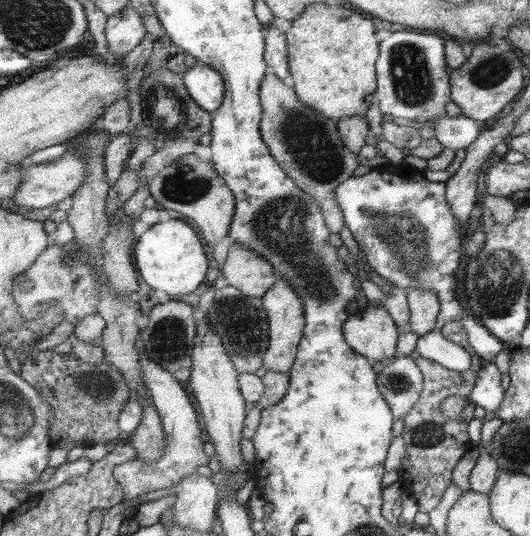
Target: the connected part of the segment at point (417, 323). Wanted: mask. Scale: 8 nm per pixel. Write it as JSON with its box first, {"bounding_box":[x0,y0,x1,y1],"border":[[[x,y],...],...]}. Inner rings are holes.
{"bounding_box":[408,289,440,335],"border":[[[415,289],[408,293],[411,313],[411,327],[418,335],[428,335],[438,325],[440,315],[440,299],[436,291]]]}

